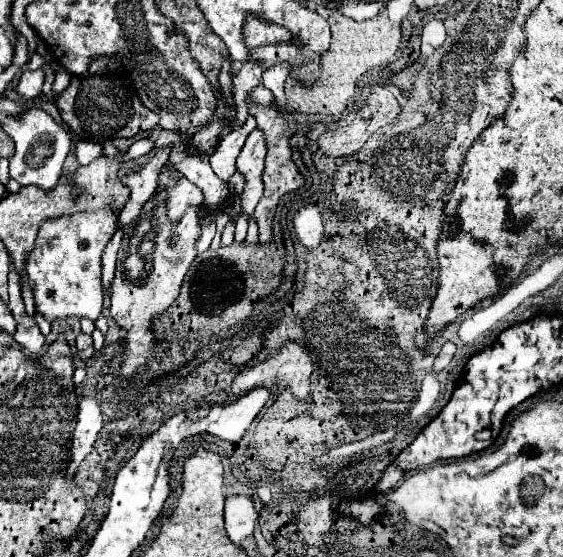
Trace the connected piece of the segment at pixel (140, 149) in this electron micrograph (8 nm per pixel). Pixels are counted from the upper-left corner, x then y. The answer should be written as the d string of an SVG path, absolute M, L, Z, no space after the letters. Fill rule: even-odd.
M142 138L142 140L134 142L134 144L128 148L126 158L128 158L128 160L136 160L136 158L140 158L140 156L148 154L152 148L154 148L154 144L152 144L148 138Z

